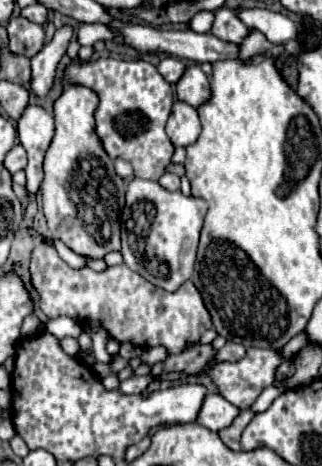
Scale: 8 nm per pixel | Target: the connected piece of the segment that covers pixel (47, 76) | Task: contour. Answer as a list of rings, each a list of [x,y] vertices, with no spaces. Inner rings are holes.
[[[64,26],[64,28],[56,30],[52,42],[44,44],[44,48],[32,58],[30,86],[32,86],[34,96],[46,96],[52,90],[58,62],[66,54],[70,38],[72,38],[72,26]]]

